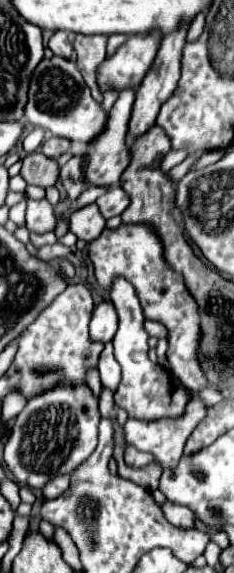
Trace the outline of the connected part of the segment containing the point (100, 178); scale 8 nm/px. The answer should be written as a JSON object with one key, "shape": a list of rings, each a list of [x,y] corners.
{"shape":[[[127,88],[119,94],[119,100],[115,102],[113,110],[109,112],[109,122],[105,126],[105,132],[95,138],[87,150],[87,160],[85,160],[85,176],[87,182],[93,186],[113,186],[119,184],[119,178],[123,174],[123,170],[129,164],[129,148],[125,144],[125,136],[127,136],[127,124],[129,124],[129,116],[131,116],[131,106],[135,100],[135,90]]]}

